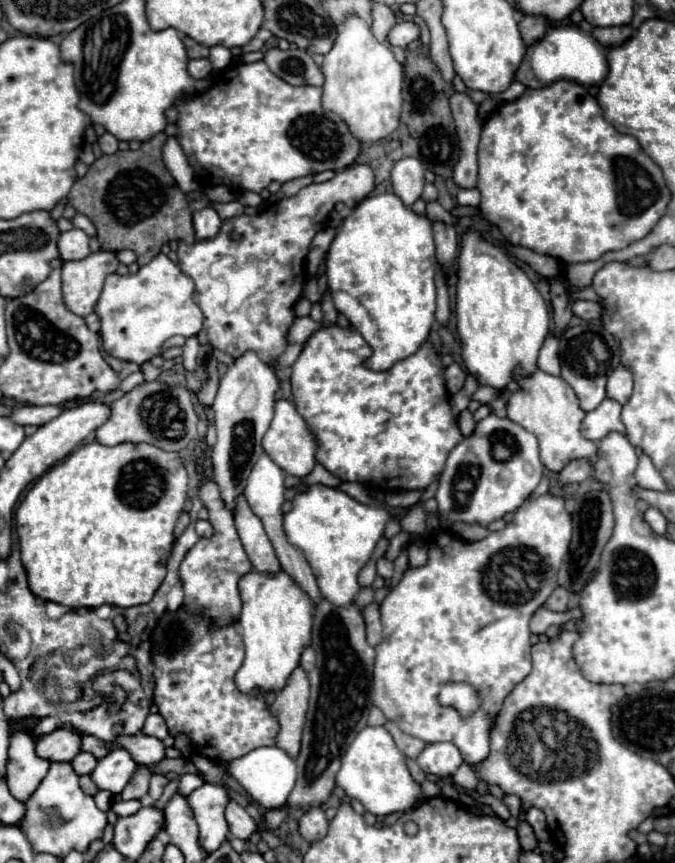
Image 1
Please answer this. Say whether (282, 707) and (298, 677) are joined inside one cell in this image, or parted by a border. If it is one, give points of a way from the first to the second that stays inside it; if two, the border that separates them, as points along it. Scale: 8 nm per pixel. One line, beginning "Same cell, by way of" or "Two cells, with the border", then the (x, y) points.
Same cell, by way of (291, 695)

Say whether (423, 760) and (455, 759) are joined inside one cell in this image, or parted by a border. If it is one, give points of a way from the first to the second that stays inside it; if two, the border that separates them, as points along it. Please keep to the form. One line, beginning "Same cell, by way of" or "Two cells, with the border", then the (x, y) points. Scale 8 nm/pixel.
Same cell, by way of (429, 754), (450, 748)

